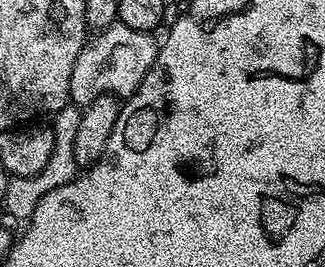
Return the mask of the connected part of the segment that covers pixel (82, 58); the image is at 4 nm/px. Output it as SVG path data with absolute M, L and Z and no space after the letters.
M119 20L104 30L95 31L78 52L78 60L74 60L74 72L70 72L69 99L80 108L88 106L90 100L98 100L98 96L107 94L115 94L121 100L128 99L140 87L146 72L150 72L154 64L158 49L156 37L155 33L126 28L126 24Z

